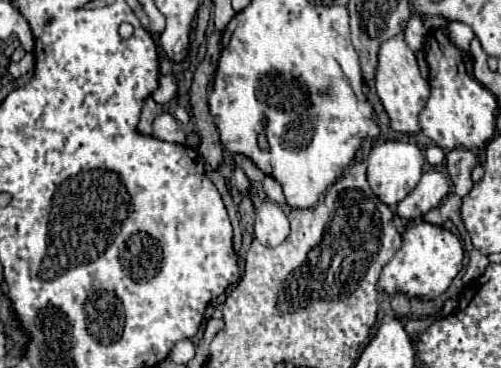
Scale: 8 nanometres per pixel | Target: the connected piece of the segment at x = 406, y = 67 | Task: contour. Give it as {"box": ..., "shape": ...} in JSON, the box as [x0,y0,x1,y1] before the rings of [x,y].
{"box":[376,33,430,133],"shape":[[[402,33],[386,39],[380,45],[378,69],[376,69],[376,91],[378,91],[378,97],[380,97],[384,109],[390,117],[390,125],[396,131],[416,133],[420,129],[418,127],[418,113],[422,111],[422,107],[426,105],[426,101],[430,97],[430,87],[428,87],[428,81],[422,79],[418,63],[416,63],[416,55],[412,53],[408,43],[404,41]]]}

